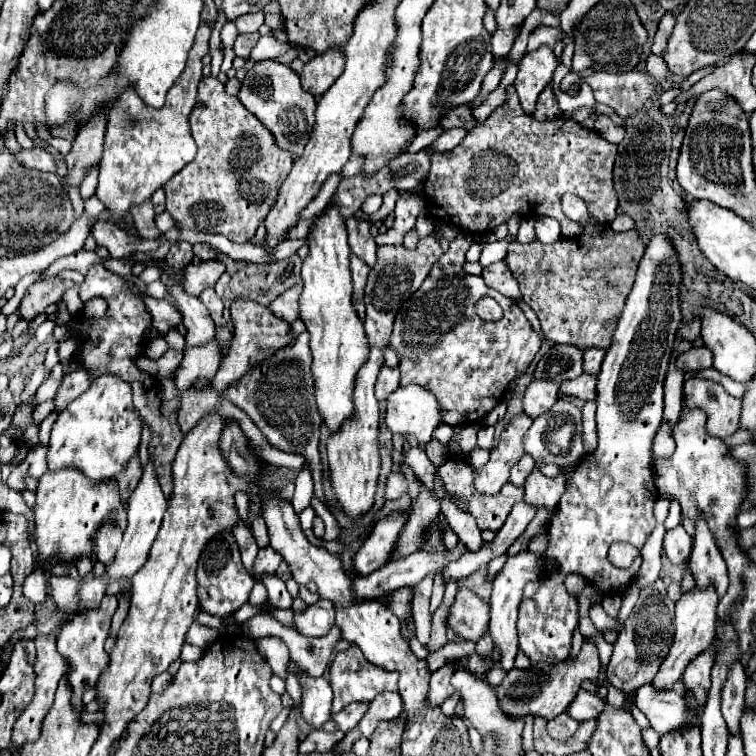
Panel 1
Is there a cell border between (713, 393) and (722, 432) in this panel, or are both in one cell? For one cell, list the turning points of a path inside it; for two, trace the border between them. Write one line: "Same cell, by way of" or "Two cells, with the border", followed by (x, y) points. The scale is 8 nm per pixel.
Same cell, by way of (722, 398)

